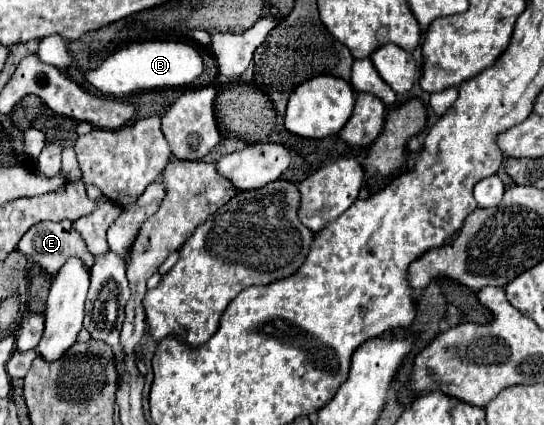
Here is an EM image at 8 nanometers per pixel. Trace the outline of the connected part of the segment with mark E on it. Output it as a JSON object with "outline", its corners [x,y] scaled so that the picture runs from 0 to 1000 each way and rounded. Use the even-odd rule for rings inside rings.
{"outline":[[[72,522],[57,532],[31,574],[31,588],[64,612],[86,645],[101,649],[123,607],[145,607],[160,626],[160,640],[175,621],[175,602],[160,588],[149,551],[134,536],[134,522]]]}

